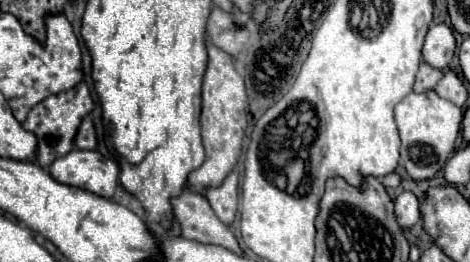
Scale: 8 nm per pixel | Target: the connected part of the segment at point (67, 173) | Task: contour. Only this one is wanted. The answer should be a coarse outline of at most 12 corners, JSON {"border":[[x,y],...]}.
{"border":[[95,150],[57,158],[51,176],[111,198],[119,168]]}

